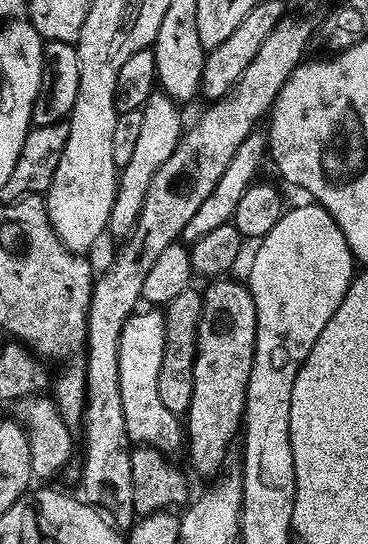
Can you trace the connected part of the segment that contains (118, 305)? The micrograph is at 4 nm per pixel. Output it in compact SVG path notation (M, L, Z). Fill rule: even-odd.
M285 16L262 40L262 48L250 60L250 64L242 72L239 82L232 87L230 93L211 103L212 106L192 127L183 131L180 142L174 148L170 160L154 172L154 180L150 180L150 188L146 191L146 200L142 204L142 212L138 216L138 224L128 235L124 246L116 254L116 259L108 266L108 271L104 275L97 277L92 283L92 299L88 309L88 344L86 347L86 359L84 367L84 416L82 427L84 426L84 467L80 470L80 491L79 497L87 502L89 506L99 508L107 512L114 519L115 525L120 528L128 528L133 525L134 511L132 509L132 473L130 472L130 456L133 447L128 440L126 432L126 420L122 412L122 394L118 392L118 344L122 336L122 328L126 320L141 305L142 302L142 283L146 280L146 275L150 273L150 268L158 260L158 255L183 235L186 224L190 224L190 216L198 212L198 207L202 205L202 200L214 192L214 184L222 178L222 172L230 165L230 160L234 160L234 152L238 152L238 144L246 140L259 126L260 121L269 117L270 111L282 84L294 72L294 68L305 61L306 54L304 49L308 46L308 41L314 38L314 22L308 18L292 18Z

